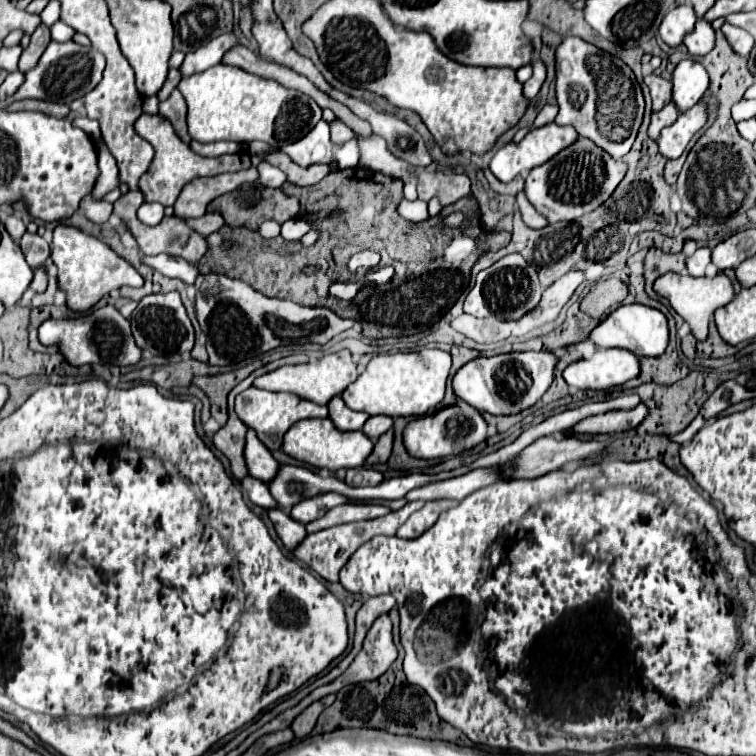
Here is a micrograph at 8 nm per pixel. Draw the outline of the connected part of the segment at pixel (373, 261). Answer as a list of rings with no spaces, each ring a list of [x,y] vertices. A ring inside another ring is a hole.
[[[360,251],[350,257],[348,271],[352,275],[364,275],[366,271],[374,269],[378,265],[378,261],[380,261],[380,255],[376,251]]]

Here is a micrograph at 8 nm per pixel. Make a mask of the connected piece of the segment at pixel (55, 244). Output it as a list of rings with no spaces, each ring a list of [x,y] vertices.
[[[58,225],[52,237],[52,261],[58,267],[58,287],[66,293],[66,305],[72,311],[88,311],[96,305],[104,295],[112,289],[120,289],[124,285],[142,287],[144,279],[140,273],[128,265],[122,257],[116,257],[102,241],[88,237],[80,229]]]

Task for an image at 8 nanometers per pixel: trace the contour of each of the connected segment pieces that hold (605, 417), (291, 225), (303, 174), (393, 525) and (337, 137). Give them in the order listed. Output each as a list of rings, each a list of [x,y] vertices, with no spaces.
[[[638,405],[630,411],[610,411],[594,417],[586,417],[584,421],[576,423],[570,433],[590,433],[590,435],[612,435],[612,433],[622,433],[628,429],[636,429],[642,419],[646,417],[646,405]]]
[[[290,219],[290,221],[282,223],[280,237],[286,241],[298,241],[308,231],[310,231],[310,223],[306,223],[304,219]]]
[[[274,151],[274,153],[268,153],[264,157],[266,161],[270,161],[272,165],[280,167],[284,173],[286,173],[286,179],[288,183],[294,183],[294,185],[314,185],[318,183],[322,177],[326,177],[330,173],[328,165],[310,165],[310,167],[300,167],[296,165],[292,159],[288,159],[288,155],[280,153],[280,151]]]
[[[412,501],[412,503],[406,503],[402,509],[398,511],[392,511],[380,519],[372,519],[372,521],[358,521],[358,523],[344,523],[344,525],[336,525],[336,527],[328,527],[328,529],[322,529],[318,533],[310,533],[306,535],[300,545],[292,551],[296,559],[300,559],[302,563],[310,565],[320,577],[323,577],[329,582],[339,581],[339,572],[342,569],[342,565],[348,561],[348,557],[362,545],[366,543],[368,539],[376,537],[376,535],[394,535],[396,529],[414,513],[422,507],[424,503],[422,501]]]
[[[336,119],[332,125],[330,125],[330,139],[334,145],[342,145],[346,141],[350,141],[354,137],[354,131],[350,127],[346,127],[340,119]]]

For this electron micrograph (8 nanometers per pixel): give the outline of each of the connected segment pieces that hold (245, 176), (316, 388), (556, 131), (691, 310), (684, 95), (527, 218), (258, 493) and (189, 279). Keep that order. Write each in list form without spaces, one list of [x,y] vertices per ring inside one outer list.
[[[256,167],[236,171],[236,173],[222,173],[222,175],[214,175],[214,177],[198,177],[194,181],[190,181],[188,185],[184,185],[184,189],[180,191],[180,195],[174,203],[174,213],[184,219],[202,217],[206,213],[206,205],[212,199],[236,189],[244,181],[256,181],[256,179],[258,179]]]
[[[338,351],[338,353],[332,353],[332,355],[324,355],[320,361],[316,363],[304,363],[304,365],[284,365],[284,367],[278,367],[276,371],[270,371],[258,379],[254,379],[254,385],[260,387],[260,389],[266,389],[266,391],[288,391],[288,393],[294,393],[302,399],[308,399],[312,403],[318,403],[318,405],[328,405],[328,401],[336,395],[342,395],[342,391],[354,383],[358,377],[358,371],[356,371],[356,365],[350,357],[350,351]]]
[[[548,123],[548,125],[540,127],[540,129],[532,129],[520,143],[508,143],[508,145],[500,147],[500,149],[496,151],[496,155],[492,157],[490,169],[492,169],[492,173],[494,173],[500,181],[508,183],[508,181],[512,181],[516,175],[526,173],[526,171],[530,171],[530,169],[546,163],[546,161],[552,159],[556,153],[560,153],[562,149],[570,147],[576,139],[578,139],[578,131],[576,131],[572,125],[560,127],[560,125],[556,125],[556,123]]]
[[[666,273],[664,277],[658,277],[654,283],[654,291],[662,297],[666,297],[672,305],[672,309],[690,325],[692,335],[698,341],[704,341],[708,337],[708,323],[712,321],[712,313],[730,303],[734,299],[734,289],[730,279],[724,273],[718,273],[716,277],[690,277],[690,275],[678,275],[678,273]]]
[[[684,59],[672,73],[672,103],[680,113],[694,107],[708,89],[706,69],[692,59]]]
[[[520,191],[520,193],[516,195],[516,205],[518,205],[520,213],[522,213],[522,221],[524,221],[528,227],[532,227],[532,229],[540,229],[540,227],[548,225],[548,221],[544,221],[544,217],[540,217],[540,215],[536,213],[534,205],[526,199],[524,191]]]
[[[244,477],[242,481],[242,489],[246,493],[246,497],[254,503],[254,505],[260,505],[264,509],[270,509],[270,507],[276,507],[276,501],[272,499],[272,495],[268,493],[268,487],[264,481],[256,481],[254,477]]]
[[[144,255],[142,261],[144,261],[144,265],[158,269],[162,275],[178,277],[178,279],[186,281],[188,285],[192,285],[196,275],[200,273],[196,265],[188,265],[184,259],[178,259],[178,257],[172,257],[172,255],[154,255],[154,257]]]

